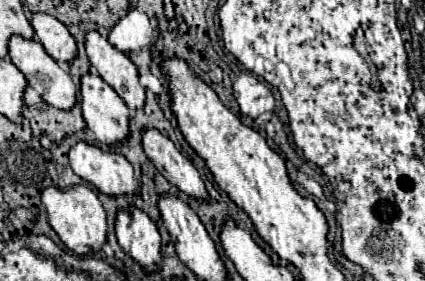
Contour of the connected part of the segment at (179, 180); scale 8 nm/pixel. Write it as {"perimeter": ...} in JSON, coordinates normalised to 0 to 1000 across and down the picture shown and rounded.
{"perimeter":[[[344,463],[334,470],[334,512],[358,569],[358,584],[372,598],[372,612],[424,683],[442,690],[461,712],[489,712],[485,662],[466,619],[466,605],[452,591],[442,562],[433,562],[400,491],[376,477],[372,463]]]}

